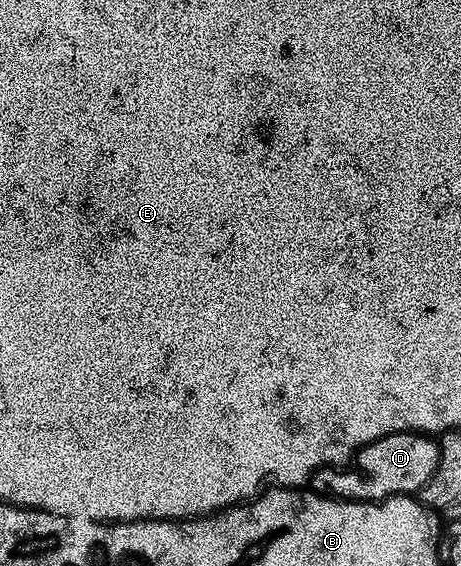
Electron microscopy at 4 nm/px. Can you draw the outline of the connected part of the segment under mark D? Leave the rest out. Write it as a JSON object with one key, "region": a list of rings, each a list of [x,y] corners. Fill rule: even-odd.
{"region":[[[392,433],[367,443],[340,467],[325,465],[322,469],[315,470],[307,485],[314,493],[321,493],[325,497],[339,497],[342,501],[375,501],[380,503],[387,497],[400,497],[420,492],[422,486],[429,481],[437,465],[438,442],[436,440],[422,434]]]}

